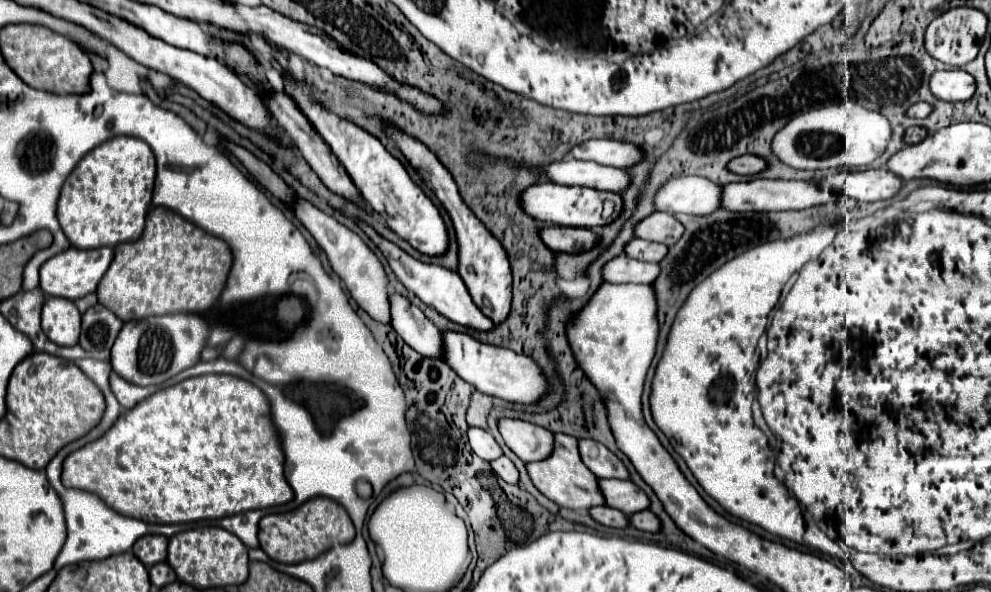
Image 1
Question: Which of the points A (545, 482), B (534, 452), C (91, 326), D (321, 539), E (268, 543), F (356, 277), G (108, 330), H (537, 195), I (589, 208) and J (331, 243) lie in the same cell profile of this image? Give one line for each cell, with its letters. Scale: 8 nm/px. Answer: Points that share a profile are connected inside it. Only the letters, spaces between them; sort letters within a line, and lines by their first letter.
A
B
C G
D E
F J
H I

